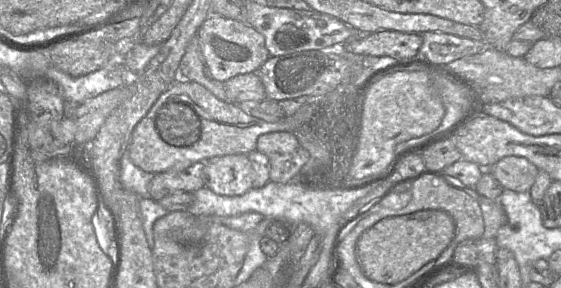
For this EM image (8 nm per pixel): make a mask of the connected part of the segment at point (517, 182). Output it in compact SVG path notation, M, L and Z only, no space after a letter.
M506 156L484 170L515 192L530 192L539 171L528 159L518 156Z

